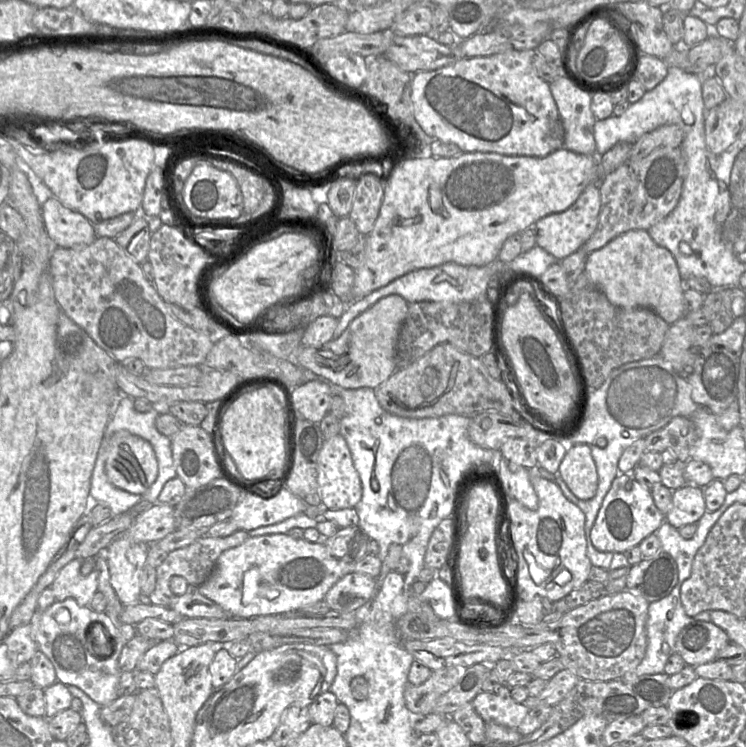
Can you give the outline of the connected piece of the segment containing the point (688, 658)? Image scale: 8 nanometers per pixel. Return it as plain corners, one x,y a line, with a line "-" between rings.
697,621
684,627
676,638
676,652
681,655
686,665
697,666
717,659
717,655
730,643
724,630
711,621

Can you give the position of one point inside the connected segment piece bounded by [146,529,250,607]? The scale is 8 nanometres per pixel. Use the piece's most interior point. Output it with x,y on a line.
195,562

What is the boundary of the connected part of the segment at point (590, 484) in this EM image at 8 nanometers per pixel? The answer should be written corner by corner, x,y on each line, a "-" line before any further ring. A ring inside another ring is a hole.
575,444
571,447
559,466
558,475
576,497
592,499
598,488
598,473
590,445

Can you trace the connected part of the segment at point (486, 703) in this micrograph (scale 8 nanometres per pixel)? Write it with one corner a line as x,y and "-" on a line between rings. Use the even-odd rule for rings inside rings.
507,686
491,693
480,692
472,701
476,712
485,723
495,723
517,729
530,708
518,703
511,697
511,689

